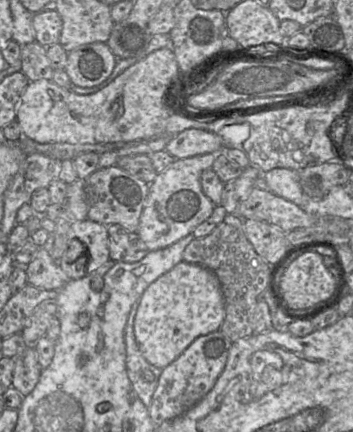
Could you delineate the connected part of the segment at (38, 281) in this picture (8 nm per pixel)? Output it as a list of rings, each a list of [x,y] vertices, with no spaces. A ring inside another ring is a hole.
[[[39,248],[34,255],[26,268],[26,275],[28,284],[49,291],[58,291],[70,280],[44,248]]]

